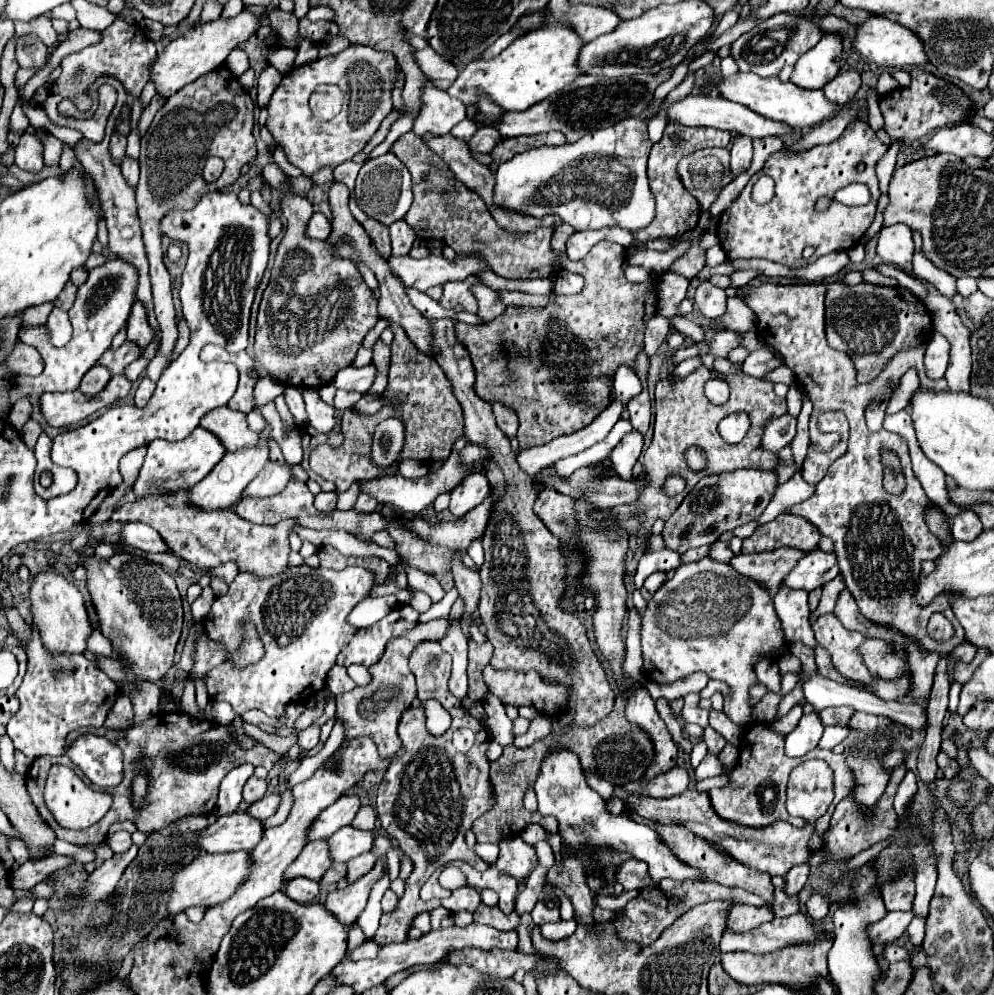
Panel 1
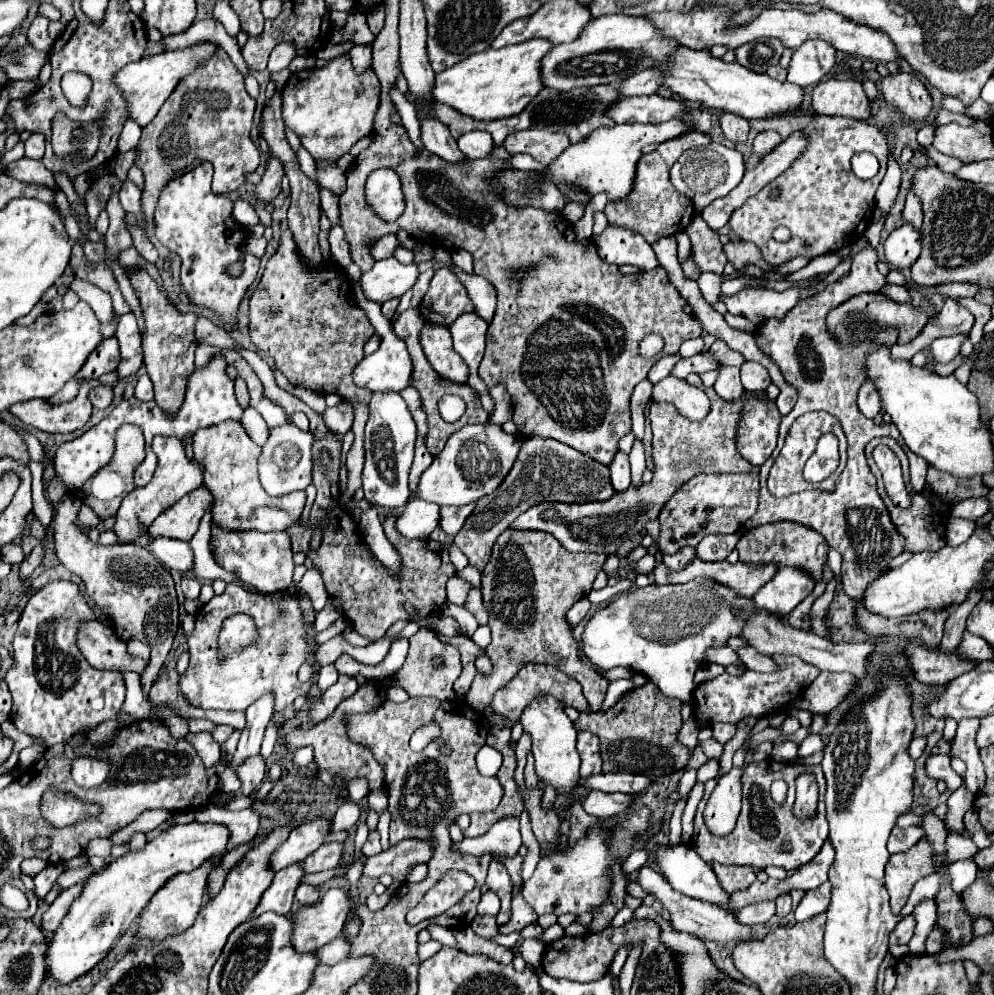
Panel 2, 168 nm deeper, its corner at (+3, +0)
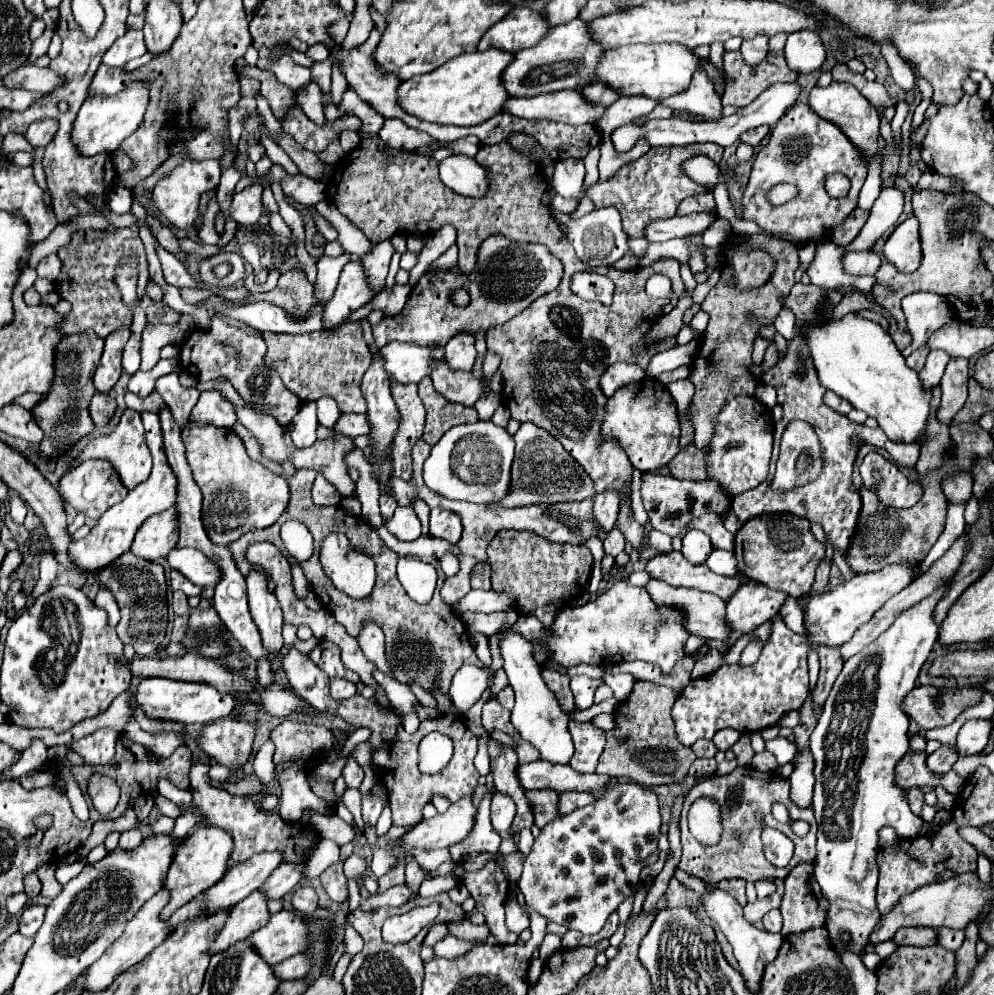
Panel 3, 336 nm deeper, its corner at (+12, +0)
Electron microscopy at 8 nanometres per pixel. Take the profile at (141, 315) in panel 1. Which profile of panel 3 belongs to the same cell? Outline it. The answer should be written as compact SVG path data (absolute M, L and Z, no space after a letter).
M118 328L118 332L112 332L106 338L104 354L94 376L94 386L98 392L108 392L118 382L122 374L122 352L128 338L130 338L130 328Z

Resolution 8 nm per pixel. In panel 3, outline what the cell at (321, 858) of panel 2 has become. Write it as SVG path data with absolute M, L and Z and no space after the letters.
M284 862L270 874L270 878L264 882L262 890L266 892L266 896L270 900L282 898L300 884L300 880L304 878L304 870L306 870L306 862L302 862L302 864L286 864Z

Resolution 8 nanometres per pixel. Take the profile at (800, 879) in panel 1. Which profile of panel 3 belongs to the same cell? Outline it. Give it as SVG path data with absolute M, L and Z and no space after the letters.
M774 910L774 912L766 914L762 918L762 922L764 922L764 930L768 930L768 932L780 932L780 928L782 928L782 914L780 914L780 910Z

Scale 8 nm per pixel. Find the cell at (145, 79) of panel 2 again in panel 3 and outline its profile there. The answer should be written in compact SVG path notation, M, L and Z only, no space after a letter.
M136 80L114 96L88 96L74 120L74 130L72 130L72 140L78 146L78 150L88 156L98 152L114 152L122 144L122 140L132 136L138 124L142 124L150 100L148 88L150 82Z

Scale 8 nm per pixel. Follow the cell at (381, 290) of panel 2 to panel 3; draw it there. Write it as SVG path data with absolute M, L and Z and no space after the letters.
M348 262L340 274L334 298L324 304L324 324L326 328L338 326L350 312L364 306L374 298L370 286L366 284L366 274L362 272L362 262Z

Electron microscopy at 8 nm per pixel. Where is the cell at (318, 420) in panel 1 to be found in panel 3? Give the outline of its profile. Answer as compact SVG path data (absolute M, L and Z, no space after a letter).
M340 414L340 418L334 424L334 432L342 432L344 436L360 436L360 434L368 434L370 426L364 414Z

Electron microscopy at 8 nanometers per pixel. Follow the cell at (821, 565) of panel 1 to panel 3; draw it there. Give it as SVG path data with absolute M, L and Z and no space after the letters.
M754 580L744 584L728 600L726 606L726 620L734 630L734 634L728 640L728 646L732 646L736 638L740 638L742 634L750 634L760 624L774 618L786 600L788 600L786 592L774 592L772 588L762 588L762 584L754 584Z

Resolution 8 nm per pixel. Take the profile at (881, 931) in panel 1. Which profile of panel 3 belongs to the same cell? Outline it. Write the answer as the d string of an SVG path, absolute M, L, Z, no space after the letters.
M898 928L892 940L896 940L896 944L900 946L930 946L936 942L936 932L932 928Z

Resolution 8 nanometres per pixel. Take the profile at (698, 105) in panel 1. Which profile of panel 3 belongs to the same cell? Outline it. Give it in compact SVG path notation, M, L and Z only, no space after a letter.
M560 90L534 98L510 98L504 106L504 112L510 112L518 118L546 118L572 126L588 122L596 124L606 110L608 106L590 104L590 100L582 98L582 94L576 90Z

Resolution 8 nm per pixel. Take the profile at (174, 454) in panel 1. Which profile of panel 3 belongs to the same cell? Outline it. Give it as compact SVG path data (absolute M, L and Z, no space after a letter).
M142 412L142 424L146 428L146 444L154 458L152 474L144 482L140 482L136 488L132 488L122 502L114 504L114 508L104 512L102 518L98 520L98 524L90 530L90 534L86 538L82 538L70 546L70 556L76 562L78 570L82 570L82 572L96 572L98 568L104 568L112 560L116 560L122 552L126 552L132 546L134 534L142 526L142 522L146 518L150 518L152 514L168 510L178 496L178 478L174 476L174 470L170 468L170 464L166 460L166 454L162 448L160 422L158 422L156 412Z

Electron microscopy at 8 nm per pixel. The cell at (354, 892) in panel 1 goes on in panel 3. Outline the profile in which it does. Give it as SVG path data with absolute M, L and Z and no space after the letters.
M280 910L268 924L250 936L250 944L270 964L278 964L308 948L310 926L294 910Z

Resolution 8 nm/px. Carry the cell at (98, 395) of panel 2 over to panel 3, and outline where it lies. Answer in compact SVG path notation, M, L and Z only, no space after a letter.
M94 394L90 400L90 416L94 420L94 424L102 426L108 422L108 418L114 414L116 410L116 402L112 396L108 394Z

